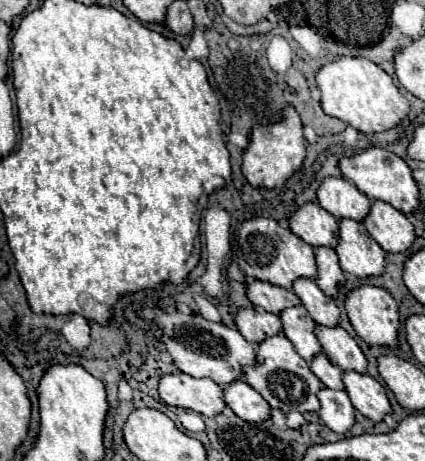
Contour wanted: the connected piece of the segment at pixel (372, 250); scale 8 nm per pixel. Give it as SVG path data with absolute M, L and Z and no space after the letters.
M339 222L339 244L335 248L343 272L357 278L381 276L385 272L385 252L371 238L361 222Z

